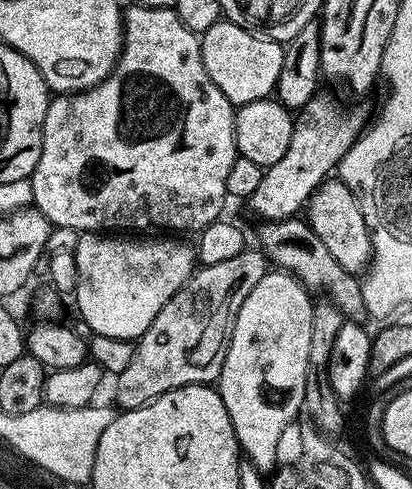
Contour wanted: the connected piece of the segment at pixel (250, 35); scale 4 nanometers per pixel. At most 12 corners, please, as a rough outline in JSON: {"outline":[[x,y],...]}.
{"outline":[[237,23],[199,37],[234,108],[277,90],[284,46]]}

